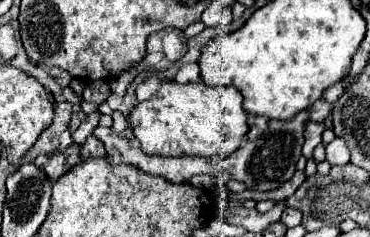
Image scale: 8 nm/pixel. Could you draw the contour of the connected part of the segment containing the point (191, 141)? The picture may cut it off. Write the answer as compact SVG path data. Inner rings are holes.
M162 81L158 91L138 103L134 111L128 115L128 121L132 125L134 137L140 141L140 147L148 155L160 155L160 157L182 157L182 155L196 155L206 159L222 159L232 155L244 141L248 133L246 123L246 111L242 107L242 95L234 87L210 87L204 83L176 83L176 81Z

